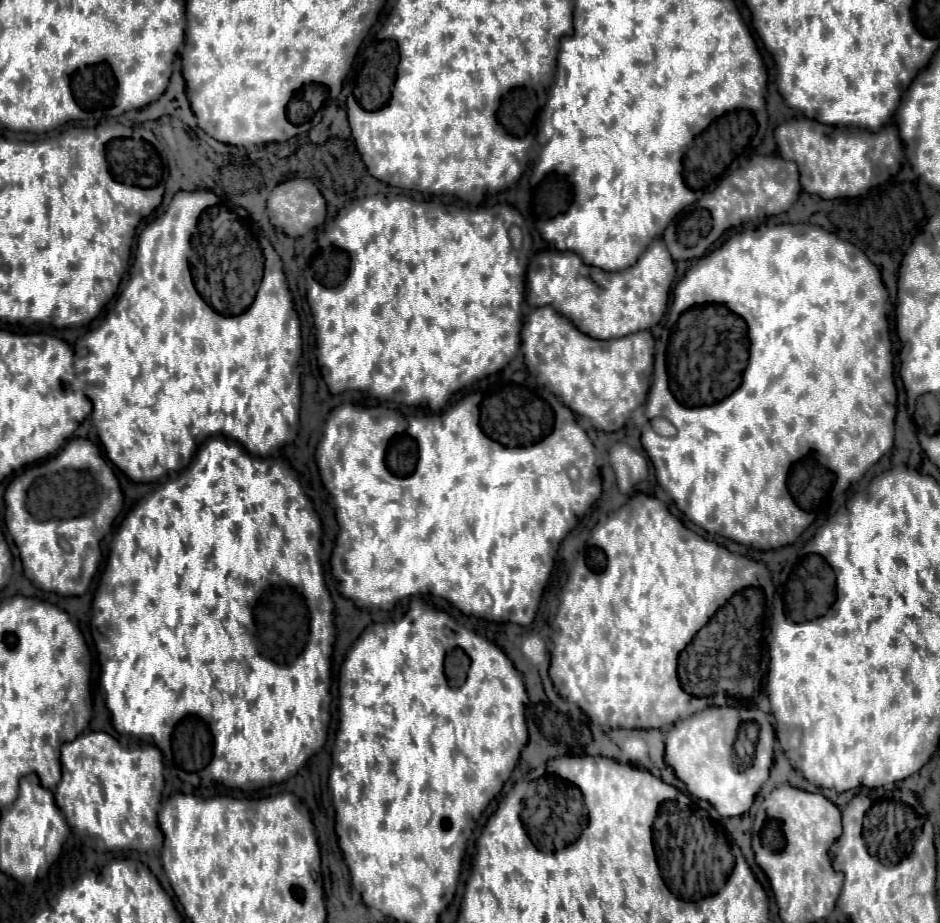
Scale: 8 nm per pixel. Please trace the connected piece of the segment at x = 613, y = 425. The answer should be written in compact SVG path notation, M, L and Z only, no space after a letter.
M539 307L527 317L521 329L521 353L523 353L527 369L531 373L537 373L537 383L545 387L549 393L553 393L575 415L593 421L593 427L597 431L621 429L627 417L639 405L643 405L649 385L651 385L649 367L653 367L653 337L649 331L639 331L621 339L597 341L577 331L569 319L565 319L551 307Z

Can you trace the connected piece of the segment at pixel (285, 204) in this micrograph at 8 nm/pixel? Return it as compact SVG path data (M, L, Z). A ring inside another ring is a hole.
M307 179L285 181L285 183L279 183L271 191L271 195L267 199L267 215L269 215L269 221L273 227L277 227L285 235L297 239L325 221L325 199L319 193L319 189Z

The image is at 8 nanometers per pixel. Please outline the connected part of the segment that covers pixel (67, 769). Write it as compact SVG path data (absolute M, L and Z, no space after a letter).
M107 733L79 735L75 741L61 747L61 771L63 777L53 791L55 803L67 825L83 839L89 839L97 851L143 851L145 847L157 847L157 841L161 849L163 835L157 827L157 809L163 791L163 757L155 745L125 747Z

